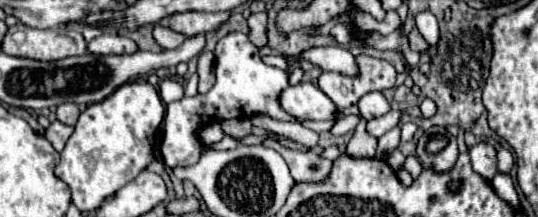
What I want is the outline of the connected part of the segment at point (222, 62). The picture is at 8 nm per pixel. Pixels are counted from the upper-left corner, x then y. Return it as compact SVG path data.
M230 33L216 45L216 83L214 87L196 97L182 97L166 105L164 117L164 139L162 139L162 157L168 167L190 167L198 161L202 145L198 141L198 129L204 123L232 119L232 117L252 117L264 113L276 121L292 121L294 117L280 109L278 93L288 87L290 69L268 67L260 61L258 47L244 33Z

